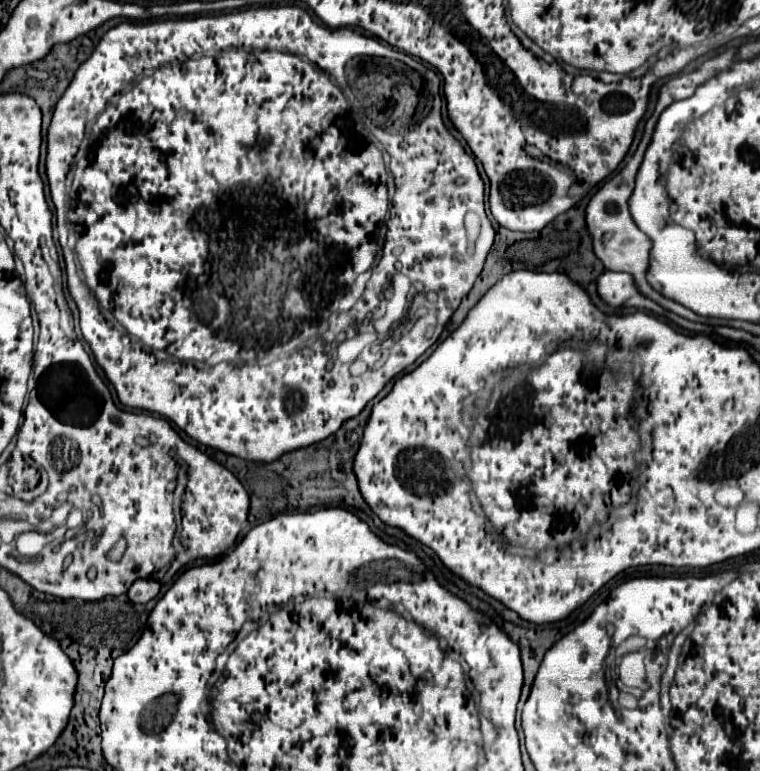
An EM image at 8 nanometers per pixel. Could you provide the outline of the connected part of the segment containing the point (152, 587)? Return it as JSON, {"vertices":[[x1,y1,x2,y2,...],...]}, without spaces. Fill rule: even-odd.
{"vertices":[[139,578,129,588,127,596,129,596,131,602,147,604,149,600,153,600,159,594,159,588,161,588,161,584,157,580,153,580,153,578]]}

